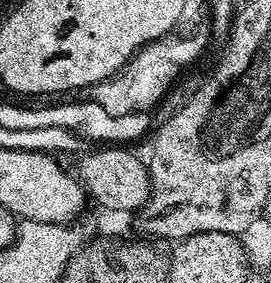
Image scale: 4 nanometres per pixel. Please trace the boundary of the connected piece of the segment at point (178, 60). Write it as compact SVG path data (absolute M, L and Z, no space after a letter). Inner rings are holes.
M194 34L184 38L165 36L156 42L149 42L145 47L133 55L131 61L119 74L106 82L96 82L94 85L84 86L70 92L73 102L96 102L106 109L110 116L132 115L148 111L166 92L180 73L191 61L196 61L202 54L207 35Z

